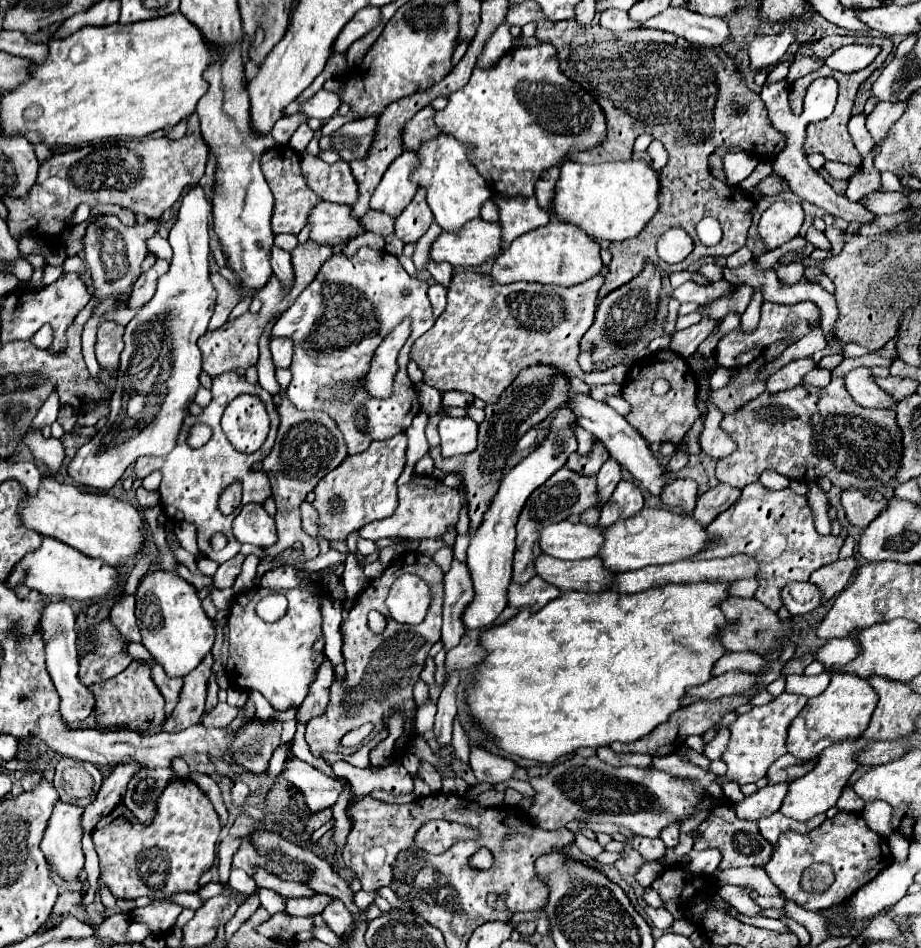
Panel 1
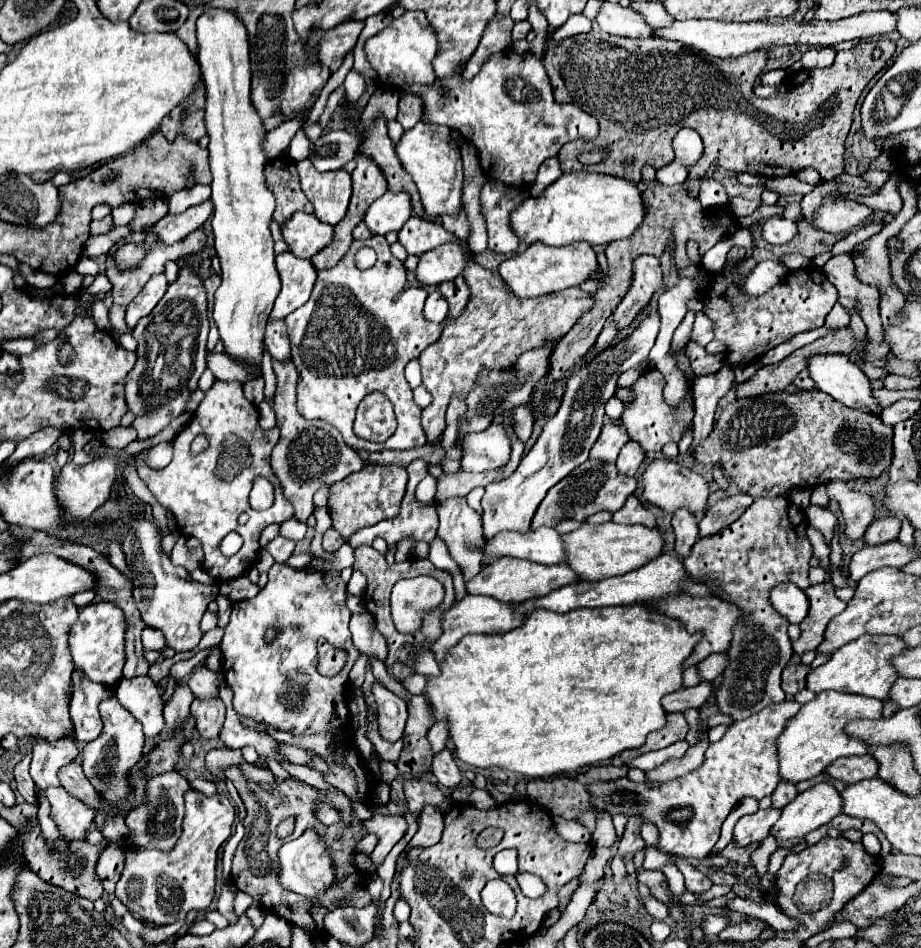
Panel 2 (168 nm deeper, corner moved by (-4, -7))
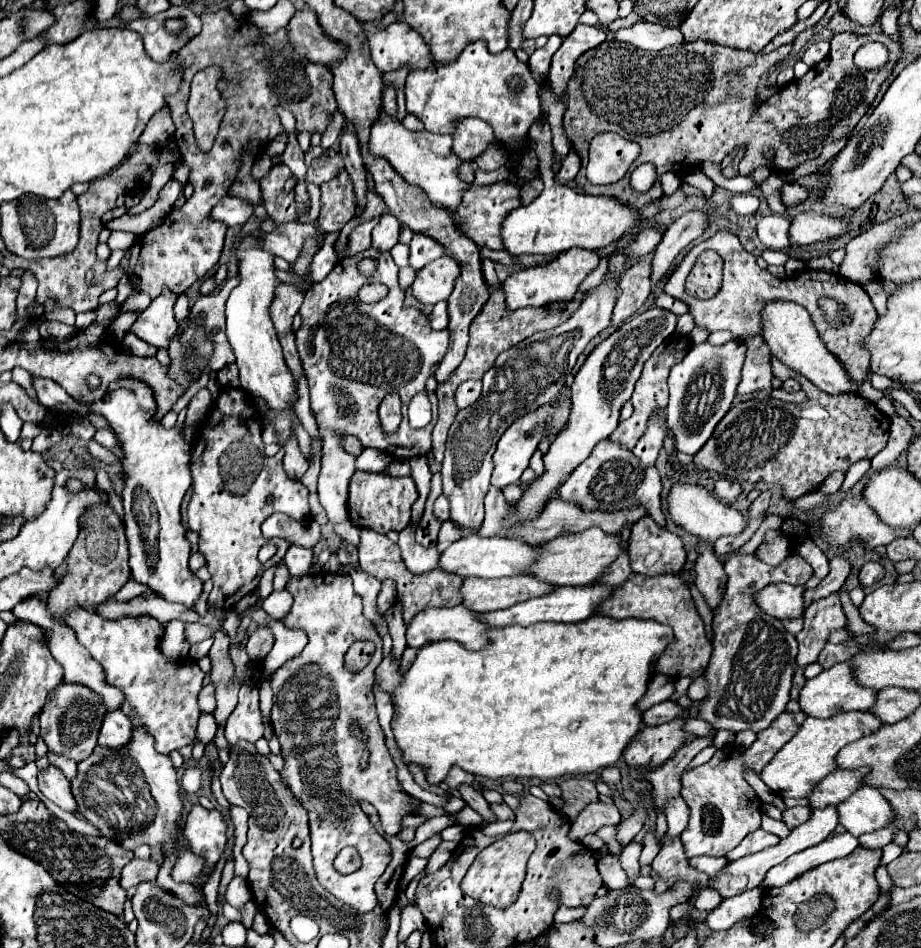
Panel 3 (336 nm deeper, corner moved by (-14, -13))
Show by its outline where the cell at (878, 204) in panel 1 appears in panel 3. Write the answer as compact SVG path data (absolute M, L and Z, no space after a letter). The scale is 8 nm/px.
M801 212L791 218L789 242L791 244L813 244L831 236L841 236L849 230L847 220L831 218L821 212Z

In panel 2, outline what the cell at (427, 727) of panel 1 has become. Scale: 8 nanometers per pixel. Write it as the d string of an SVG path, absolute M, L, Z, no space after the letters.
M467 594L461 602L457 602L443 618L443 634L439 638L439 642L433 644L433 654L437 658L437 662L441 662L449 650L461 640L461 636L465 634L493 634L493 632L507 632L513 630L521 624L525 624L525 618L529 616L529 612L519 612L519 608L513 602L501 602L497 598L491 596L471 596Z

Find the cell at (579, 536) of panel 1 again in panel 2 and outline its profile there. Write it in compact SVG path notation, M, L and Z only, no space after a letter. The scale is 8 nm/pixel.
M541 526L535 532L529 530L525 534L517 532L497 534L497 538L487 542L485 552L493 556L529 558L533 562L543 564L563 564L567 558L561 534L549 526Z

